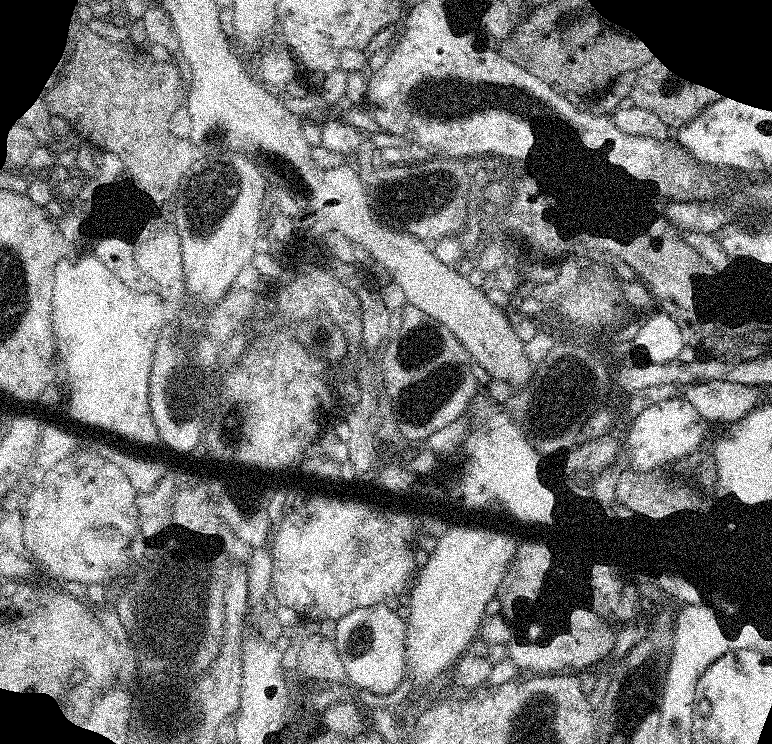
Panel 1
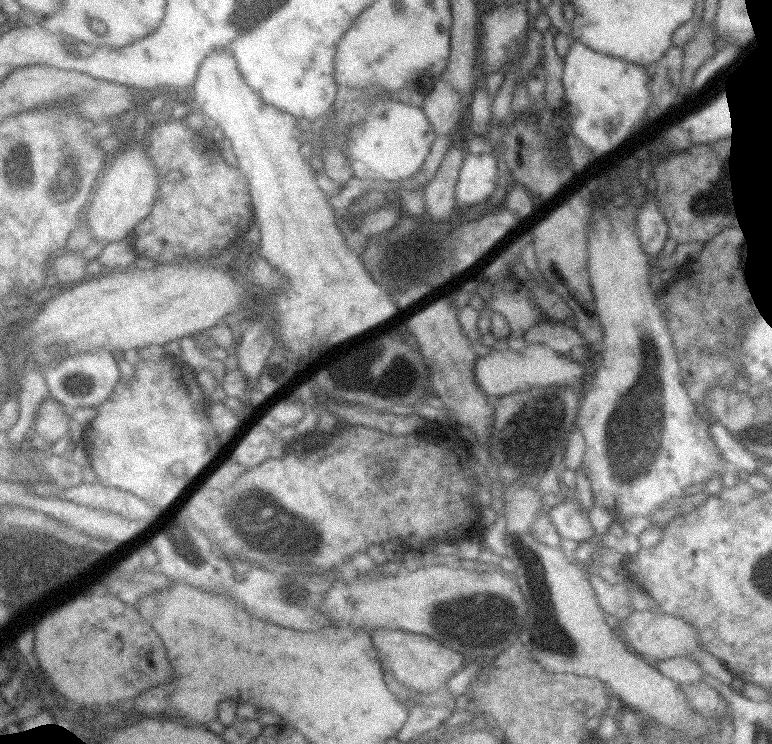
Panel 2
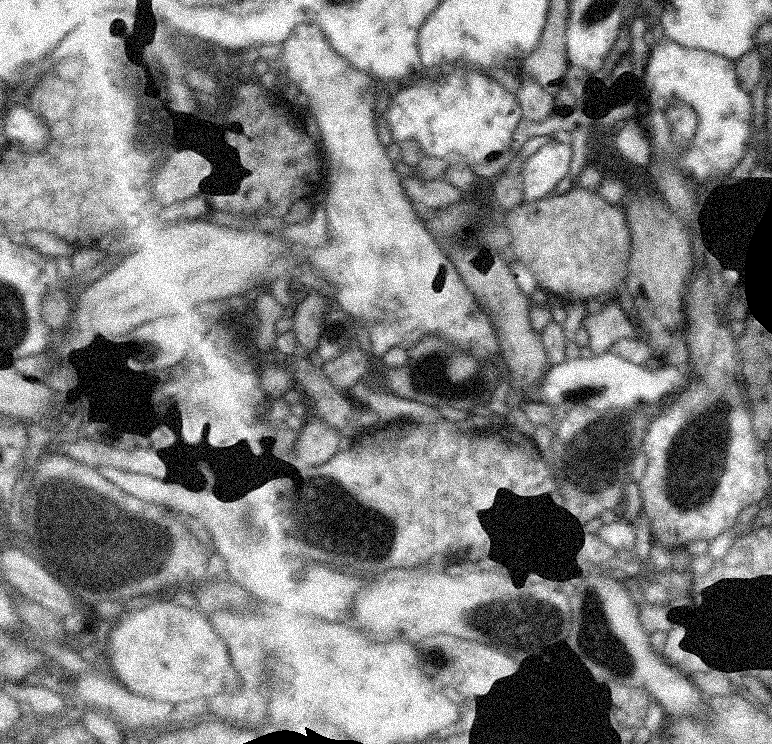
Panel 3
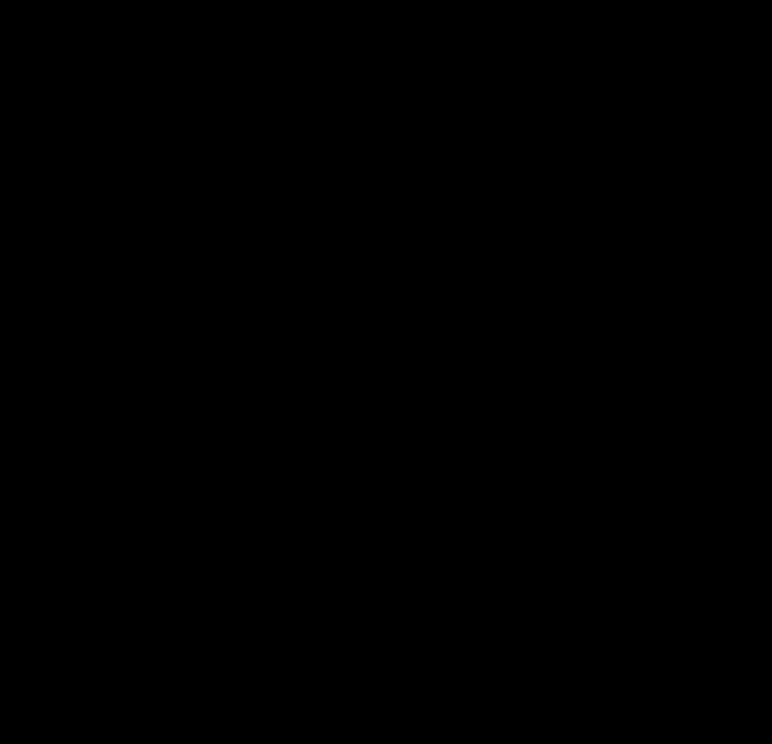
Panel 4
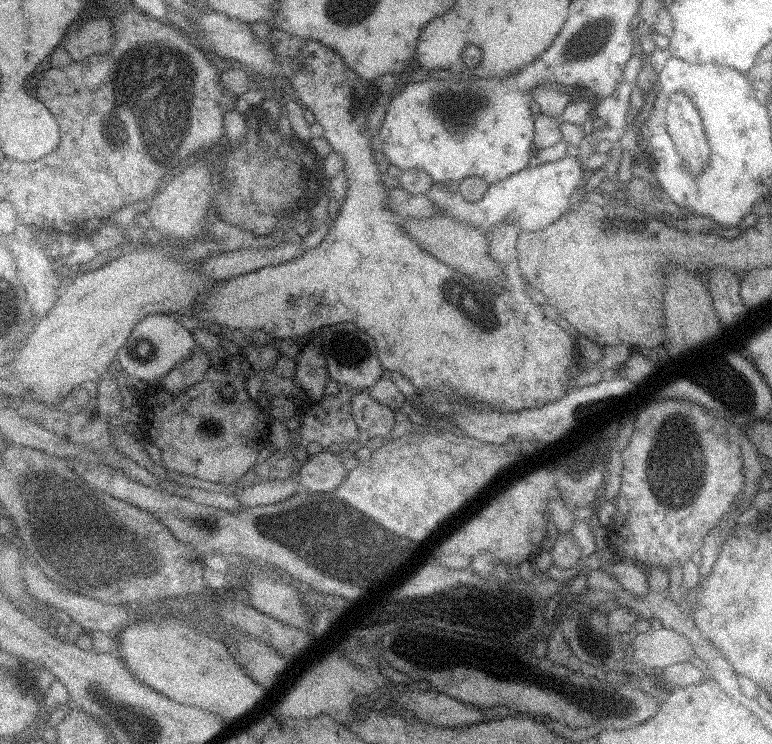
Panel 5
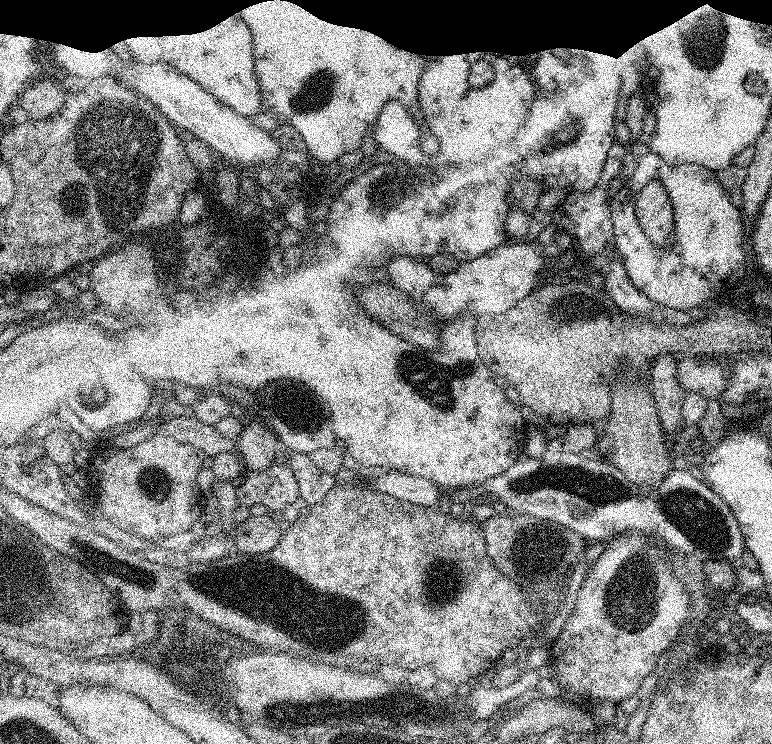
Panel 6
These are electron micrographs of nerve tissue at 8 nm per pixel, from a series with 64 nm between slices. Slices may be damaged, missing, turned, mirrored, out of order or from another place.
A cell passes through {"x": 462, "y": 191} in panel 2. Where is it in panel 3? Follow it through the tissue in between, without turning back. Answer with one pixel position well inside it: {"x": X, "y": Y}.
{"x": 553, "y": 164}

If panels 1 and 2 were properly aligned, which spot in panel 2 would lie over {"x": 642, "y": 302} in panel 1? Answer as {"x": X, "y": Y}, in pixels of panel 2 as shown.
{"x": 518, "y": 205}

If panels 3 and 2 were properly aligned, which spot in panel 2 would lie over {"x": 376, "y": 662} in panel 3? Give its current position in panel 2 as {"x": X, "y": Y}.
{"x": 325, "y": 667}

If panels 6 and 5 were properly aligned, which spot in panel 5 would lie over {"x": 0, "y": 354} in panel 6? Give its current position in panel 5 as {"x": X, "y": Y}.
{"x": 60, "y": 299}

